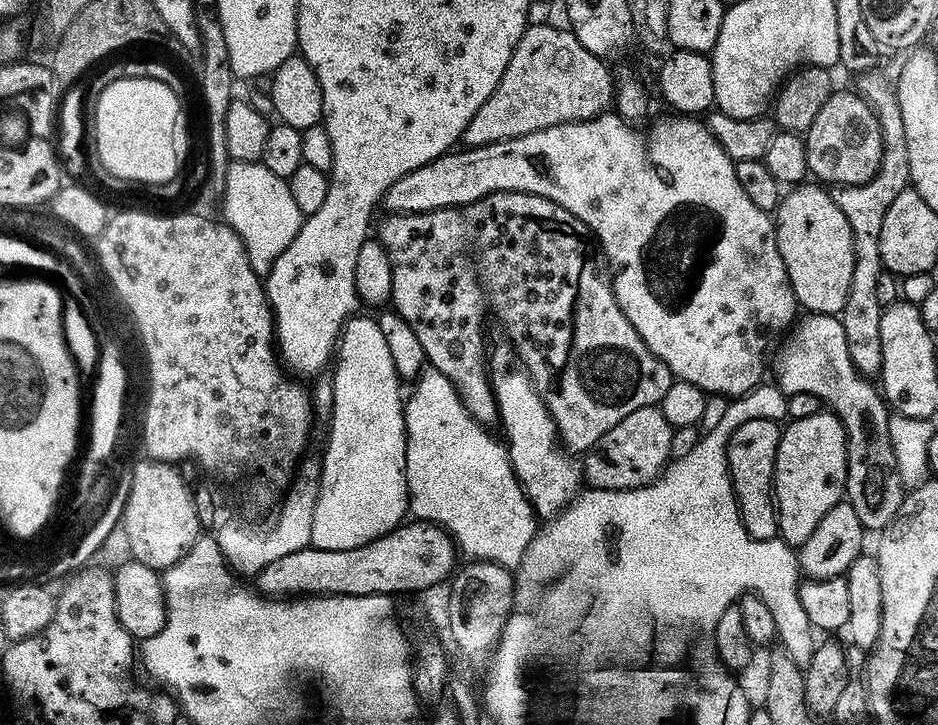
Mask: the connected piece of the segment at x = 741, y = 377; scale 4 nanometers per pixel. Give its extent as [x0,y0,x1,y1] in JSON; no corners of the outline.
[382,114,798,398]

